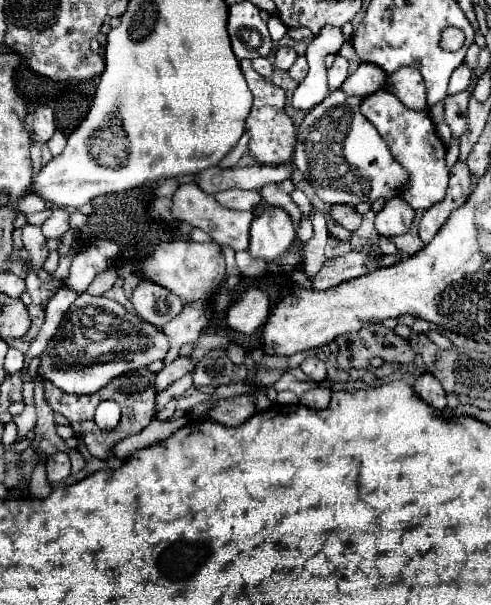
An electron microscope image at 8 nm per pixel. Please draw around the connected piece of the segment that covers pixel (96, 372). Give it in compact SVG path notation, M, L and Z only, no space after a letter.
M83 293L63 315L57 333L39 355L39 367L31 373L31 379L37 377L41 383L49 381L65 393L91 395L105 387L115 375L163 359L167 351L169 341L161 329L141 321L137 315L125 311L125 307L107 297Z

